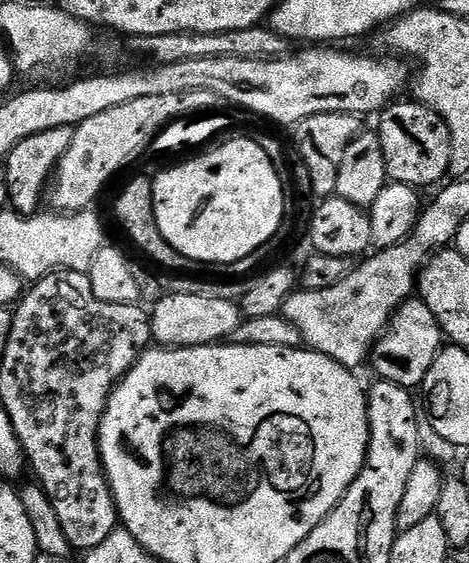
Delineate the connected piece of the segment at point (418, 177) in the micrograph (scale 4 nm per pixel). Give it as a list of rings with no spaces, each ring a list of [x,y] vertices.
[[[417,102],[398,103],[383,108],[380,113],[382,121],[376,125],[380,146],[384,146],[387,177],[395,184],[406,184],[419,190],[433,184],[441,185],[447,179],[452,162],[452,138],[444,118]]]

